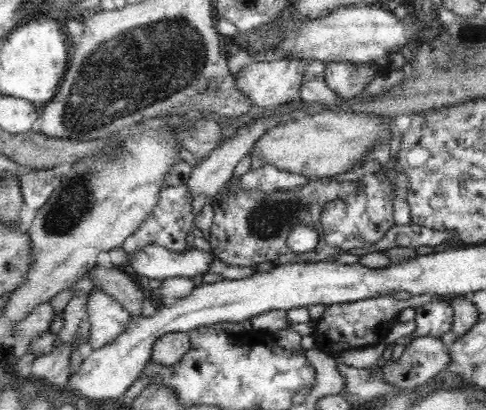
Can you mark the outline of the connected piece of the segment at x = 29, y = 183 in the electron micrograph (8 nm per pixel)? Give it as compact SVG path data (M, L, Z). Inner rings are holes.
M57 168L32 170L21 176L21 193L24 203L30 210L38 212L53 193L52 180L60 176Z

